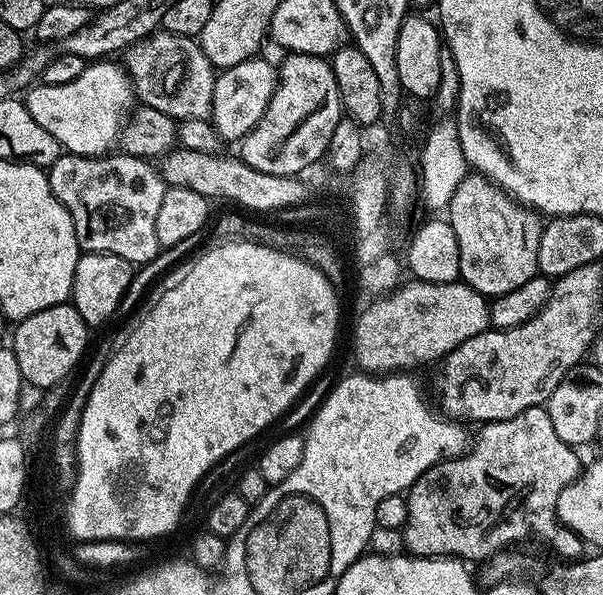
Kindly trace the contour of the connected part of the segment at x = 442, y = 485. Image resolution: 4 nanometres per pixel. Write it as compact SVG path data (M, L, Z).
M539 406L537 408L529 408L528 410L524 410L520 414L516 414L516 418L508 418L507 420L491 420L489 422L483 423L481 425L482 433L479 434L479 436L476 436L476 439L473 441L472 447L467 451L466 455L464 456L458 456L454 460L442 460L438 464L433 464L423 476L420 477L420 479L417 480L417 482L410 487L410 489L405 493L406 501L408 502L408 518L406 519L406 526L404 529L404 535L406 535L406 544L411 553L415 556L433 556L435 558L461 558L463 561L471 562L470 560L479 560L479 562L485 562L489 560L490 556L496 554L498 551L502 549L509 549L511 546L518 546L521 542L521 540L526 540L531 536L534 540L539 540L542 544L547 544L548 547L551 548L552 551L555 552L555 557L561 558L563 561L566 562L573 562L579 557L583 555L582 548L584 549L584 541L579 538L579 536L573 532L570 528L565 528L561 522L558 521L558 499L560 498L560 490L564 490L569 484L572 483L573 480L577 480L579 476L582 475L584 471L584 464L581 464L580 461L578 461L578 456L573 447L571 445L566 444L564 442L564 438L559 438L556 434L555 428L552 427L552 418L548 415L548 413L545 410L545 407Z

